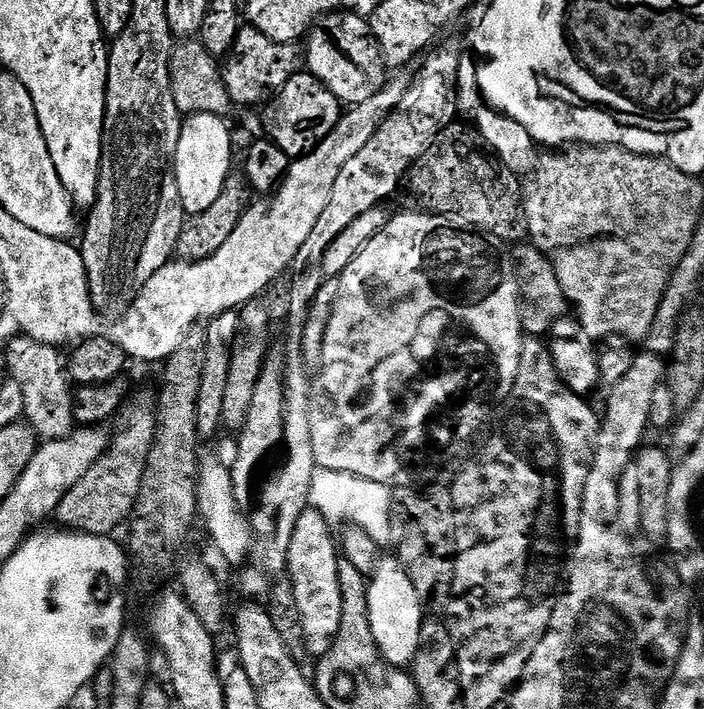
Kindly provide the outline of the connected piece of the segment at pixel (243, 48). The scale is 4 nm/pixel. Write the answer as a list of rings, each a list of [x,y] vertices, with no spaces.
[[[251,26],[241,27],[232,48],[222,60],[222,77],[233,105],[263,105],[278,95],[291,76],[301,71],[302,48],[301,45],[299,48],[298,44],[279,44],[266,38],[262,30]]]

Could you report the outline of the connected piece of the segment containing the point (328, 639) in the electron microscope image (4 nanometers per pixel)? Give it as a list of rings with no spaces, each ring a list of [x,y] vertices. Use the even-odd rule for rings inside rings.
[[[309,510],[298,518],[294,534],[290,538],[290,550],[286,561],[286,576],[291,580],[294,601],[305,638],[309,657],[319,658],[334,646],[334,638],[342,622],[342,590],[338,586],[338,544],[330,533],[330,525],[318,511]]]

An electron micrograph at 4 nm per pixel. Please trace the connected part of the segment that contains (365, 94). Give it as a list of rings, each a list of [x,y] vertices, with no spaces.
[[[342,11],[325,14],[315,21],[307,36],[307,71],[315,75],[340,100],[341,105],[361,104],[384,89],[386,61],[372,32],[372,25],[365,17]]]

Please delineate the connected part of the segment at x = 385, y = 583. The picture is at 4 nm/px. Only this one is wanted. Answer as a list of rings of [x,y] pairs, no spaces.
[[[395,558],[377,559],[376,568],[373,569],[372,575],[368,580],[368,605],[370,606],[370,630],[374,634],[374,642],[382,654],[382,658],[388,664],[392,664],[401,670],[407,669],[418,650],[420,641],[420,631],[426,619],[424,608],[420,605],[422,594],[414,590],[414,582],[406,574],[406,570],[401,566],[400,561]]]

